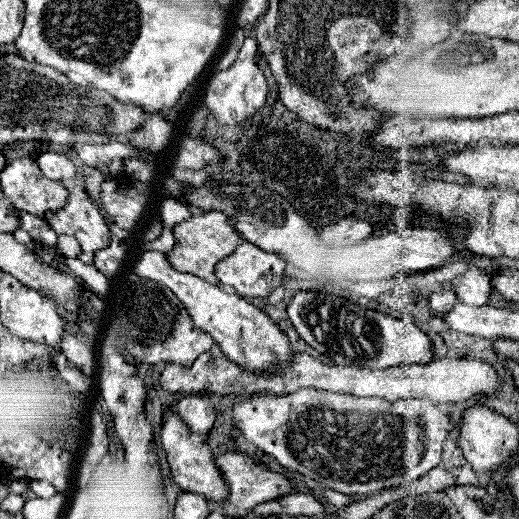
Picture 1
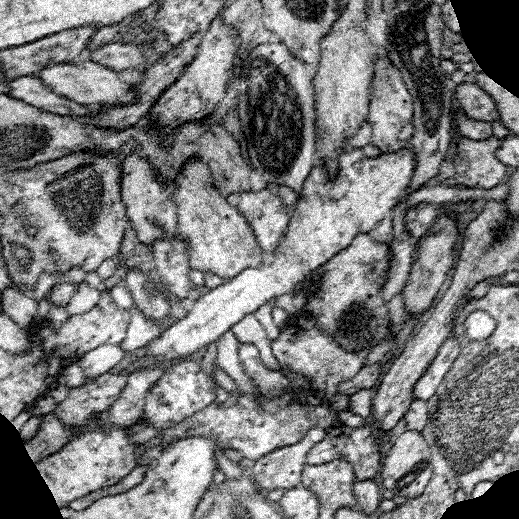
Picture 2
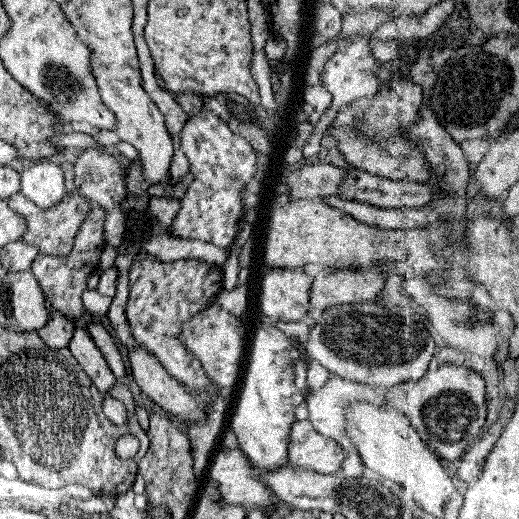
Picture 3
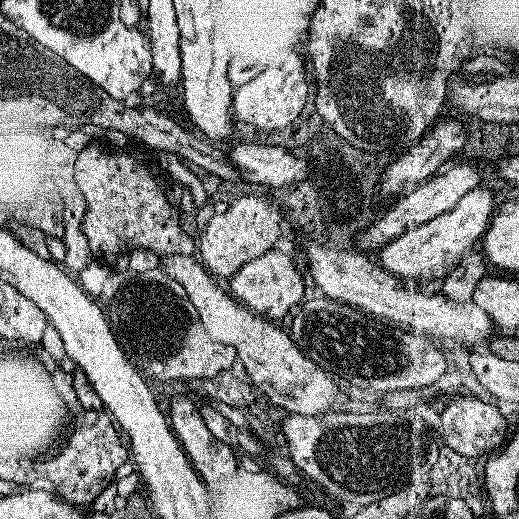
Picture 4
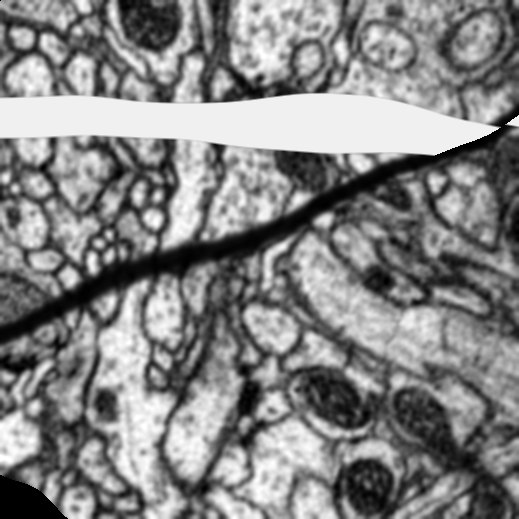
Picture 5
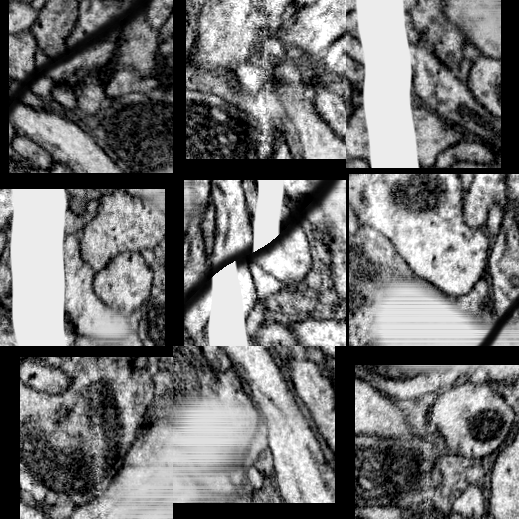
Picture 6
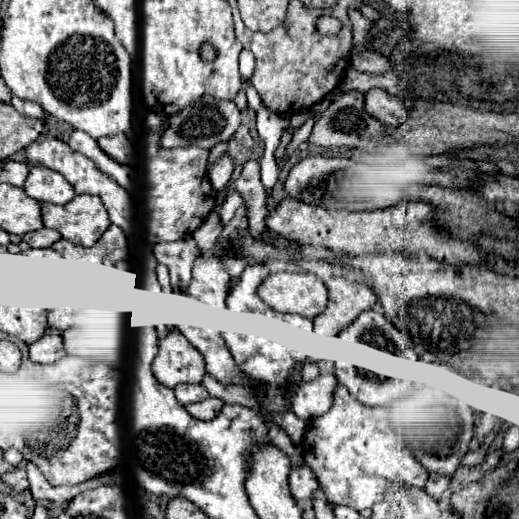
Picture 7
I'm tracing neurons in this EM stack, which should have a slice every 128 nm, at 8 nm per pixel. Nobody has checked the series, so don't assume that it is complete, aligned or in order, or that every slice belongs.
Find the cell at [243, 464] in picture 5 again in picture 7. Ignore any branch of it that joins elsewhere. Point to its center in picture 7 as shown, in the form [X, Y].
[304, 483]

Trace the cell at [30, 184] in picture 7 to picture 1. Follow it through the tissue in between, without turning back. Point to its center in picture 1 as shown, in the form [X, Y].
[59, 168]

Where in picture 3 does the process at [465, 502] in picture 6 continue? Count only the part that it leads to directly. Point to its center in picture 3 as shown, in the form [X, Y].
[472, 462]

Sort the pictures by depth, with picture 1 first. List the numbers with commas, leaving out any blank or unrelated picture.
1, 4, 6, 2, 3, 5, 7

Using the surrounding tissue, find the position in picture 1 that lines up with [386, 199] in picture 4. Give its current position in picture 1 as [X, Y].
[374, 191]

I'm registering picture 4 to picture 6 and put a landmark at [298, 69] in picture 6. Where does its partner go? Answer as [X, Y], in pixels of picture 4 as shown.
[444, 270]

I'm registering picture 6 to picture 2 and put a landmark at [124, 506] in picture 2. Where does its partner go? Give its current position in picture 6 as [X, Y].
[446, 206]

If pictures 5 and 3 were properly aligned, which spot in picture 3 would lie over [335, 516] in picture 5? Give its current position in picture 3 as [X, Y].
[421, 458]

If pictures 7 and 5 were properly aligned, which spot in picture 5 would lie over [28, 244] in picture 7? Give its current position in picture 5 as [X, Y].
[22, 190]

